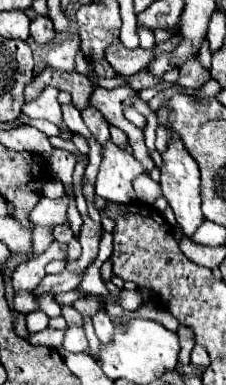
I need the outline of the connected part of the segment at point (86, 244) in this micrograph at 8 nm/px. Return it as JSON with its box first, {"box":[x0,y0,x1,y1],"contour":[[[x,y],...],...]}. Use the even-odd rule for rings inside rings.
{"box":[65,216,101,274],"contour":[[[87,216],[83,218],[83,226],[81,226],[81,234],[79,234],[79,242],[83,246],[83,252],[79,256],[79,260],[75,262],[67,262],[65,268],[69,272],[75,274],[83,274],[87,270],[87,266],[95,260],[97,250],[99,250],[99,238],[101,238],[101,228]]]}

